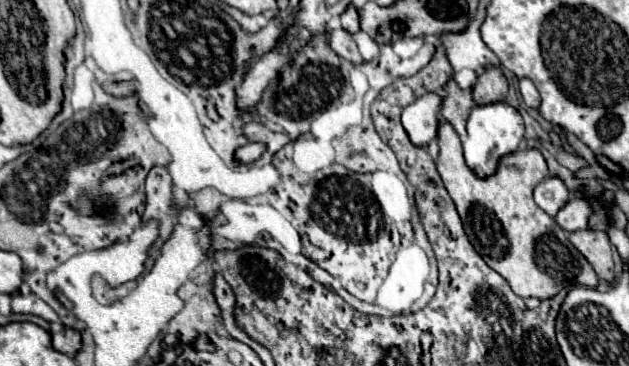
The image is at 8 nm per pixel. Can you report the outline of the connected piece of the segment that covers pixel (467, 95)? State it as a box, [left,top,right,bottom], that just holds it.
[440,79,474,139]

